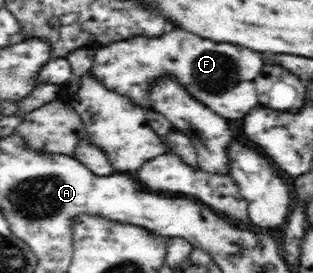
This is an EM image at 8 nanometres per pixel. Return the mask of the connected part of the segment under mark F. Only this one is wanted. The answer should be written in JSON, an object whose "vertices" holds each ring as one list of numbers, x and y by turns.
{"vertices":[[178,29,178,31,172,31,172,33,164,33,160,37,135,35,128,39,105,44,94,50,95,59,90,69,94,78,98,79,107,89,128,96,134,104,144,106,146,109,150,109,147,96,151,85,157,77,164,76,165,73,169,73,176,79,180,79,182,83,186,83,187,90,196,99,203,101,206,107,212,108,212,111,226,117,229,121,248,115,248,112,259,104,258,92,254,89,254,79,260,73,260,67,264,65,264,61,262,61,260,53,250,51,246,47,238,47,238,45,232,45,232,43,214,43,210,39,202,39,194,33]]}

